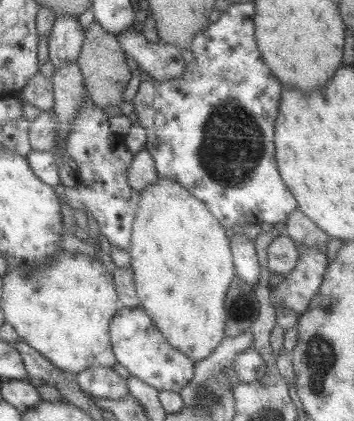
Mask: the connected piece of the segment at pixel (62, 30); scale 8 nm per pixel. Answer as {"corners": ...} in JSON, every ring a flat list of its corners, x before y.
{"corners":[[56,16,46,41,48,60,54,69,76,61,83,44,84,32,76,16]]}

